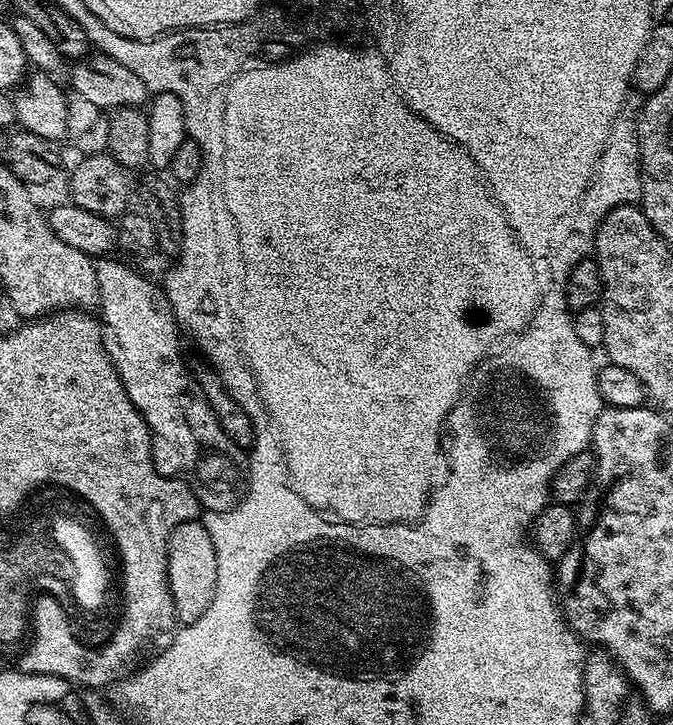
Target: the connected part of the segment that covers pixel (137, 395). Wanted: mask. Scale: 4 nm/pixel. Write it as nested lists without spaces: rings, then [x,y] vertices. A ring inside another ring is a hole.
[[[100,258],[95,261],[98,274],[98,319],[104,333],[104,349],[116,365],[116,372],[124,387],[128,400],[142,414],[148,423],[148,431],[154,437],[156,467],[162,476],[176,476],[177,473],[194,489],[201,509],[209,512],[225,512],[234,508],[248,491],[248,452],[239,448],[218,426],[214,410],[206,402],[195,375],[184,365],[180,357],[180,336],[182,329],[176,322],[176,315],[170,306],[163,287],[147,280],[126,264],[119,264],[116,258]]]

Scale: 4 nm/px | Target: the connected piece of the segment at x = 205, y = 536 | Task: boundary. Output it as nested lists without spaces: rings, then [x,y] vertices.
[[[203,521],[179,523],[168,536],[168,581],[177,621],[193,624],[209,609],[217,588],[217,554]]]

